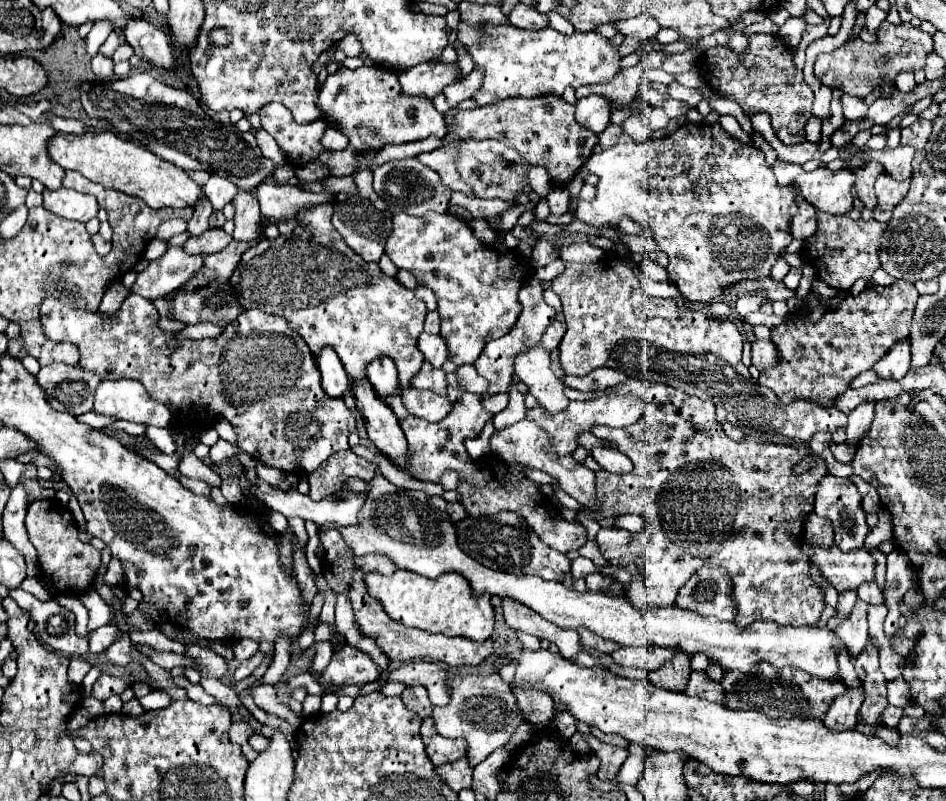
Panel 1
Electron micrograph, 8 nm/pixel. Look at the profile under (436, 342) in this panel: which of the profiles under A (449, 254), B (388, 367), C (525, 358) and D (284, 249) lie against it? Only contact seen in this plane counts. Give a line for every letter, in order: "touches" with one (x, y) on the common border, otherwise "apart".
A: touches (445, 344)
B: apart
C: apart
D: touches (418, 348)

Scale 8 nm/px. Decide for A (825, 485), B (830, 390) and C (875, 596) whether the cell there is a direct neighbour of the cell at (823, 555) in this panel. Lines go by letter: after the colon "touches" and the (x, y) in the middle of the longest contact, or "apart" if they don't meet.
A: touches (846, 550)
B: apart
C: touches (863, 583)

